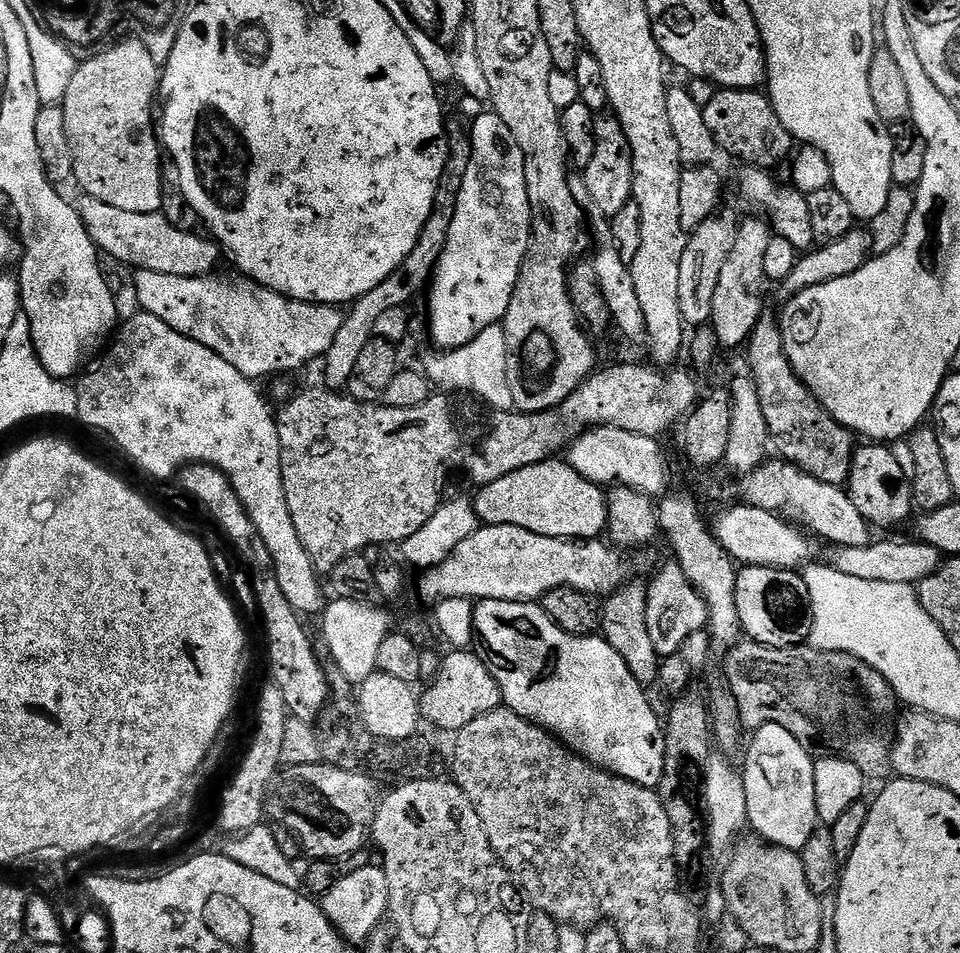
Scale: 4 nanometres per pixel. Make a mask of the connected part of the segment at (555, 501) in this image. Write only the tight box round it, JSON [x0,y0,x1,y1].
[474,458,608,540]

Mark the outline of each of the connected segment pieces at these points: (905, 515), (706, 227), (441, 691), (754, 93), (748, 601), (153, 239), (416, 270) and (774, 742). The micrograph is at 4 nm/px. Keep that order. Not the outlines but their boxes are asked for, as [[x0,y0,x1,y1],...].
[[846,442,913,529],[678,212,738,326],[420,650,502,734],[703,88,794,170],[736,564,812,648],[78,196,222,276],[322,131,472,390],[742,724,818,852]]

